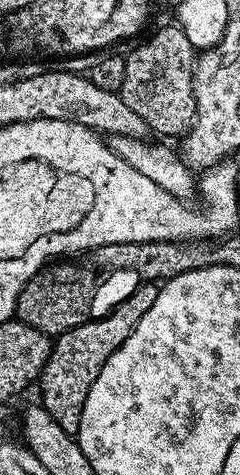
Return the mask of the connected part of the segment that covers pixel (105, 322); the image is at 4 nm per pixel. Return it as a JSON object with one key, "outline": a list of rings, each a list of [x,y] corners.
{"outline":[[[142,282],[127,300],[120,302],[110,314],[97,318],[93,322],[84,322],[67,332],[56,335],[49,351],[49,359],[41,370],[39,387],[41,386],[40,405],[47,413],[71,435],[76,435],[79,420],[83,412],[83,404],[87,400],[87,392],[91,392],[91,384],[95,384],[95,376],[107,364],[107,360],[127,340],[133,326],[143,320],[143,312],[155,304],[158,287],[152,282]]]}

